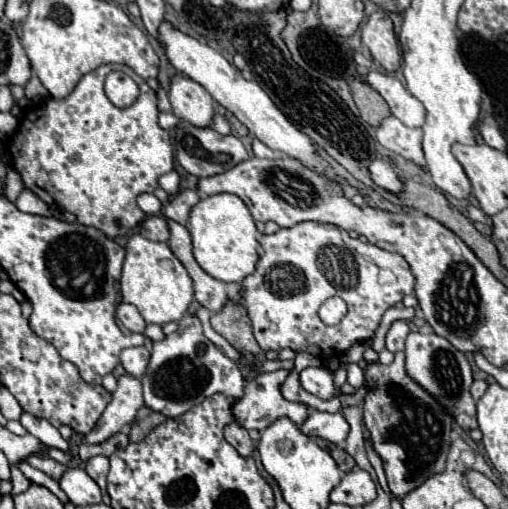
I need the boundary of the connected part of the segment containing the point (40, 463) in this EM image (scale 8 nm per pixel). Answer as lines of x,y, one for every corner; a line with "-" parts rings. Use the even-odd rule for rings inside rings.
29,455
25,461
27,461
31,467
35,467
35,469
43,471
45,475
49,475
49,477
51,477
51,479
55,479
55,481
59,481
59,479
61,479
61,475
67,471
67,465
61,465
61,463
53,461
51,457

